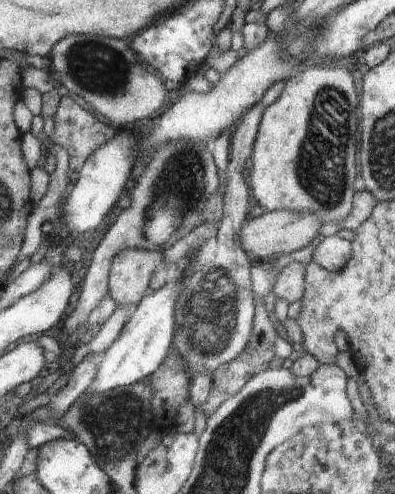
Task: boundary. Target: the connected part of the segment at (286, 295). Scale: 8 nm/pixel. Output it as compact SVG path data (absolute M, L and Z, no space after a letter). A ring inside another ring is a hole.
M293 261L278 273L273 289L276 299L285 299L290 304L302 299L305 289L306 264Z

